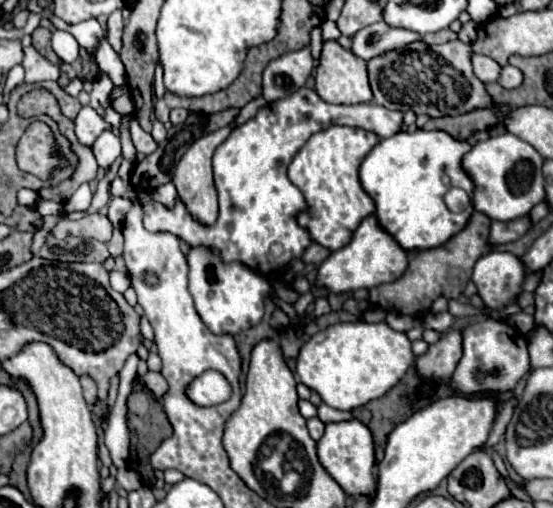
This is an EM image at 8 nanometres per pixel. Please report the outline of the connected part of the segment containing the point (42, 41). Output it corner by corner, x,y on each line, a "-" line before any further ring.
39,26
31,36
33,36
33,48
35,48
41,56
45,56
49,62
53,62
55,66
61,66
61,60
57,58
57,54
55,54
53,48
51,48
51,32

